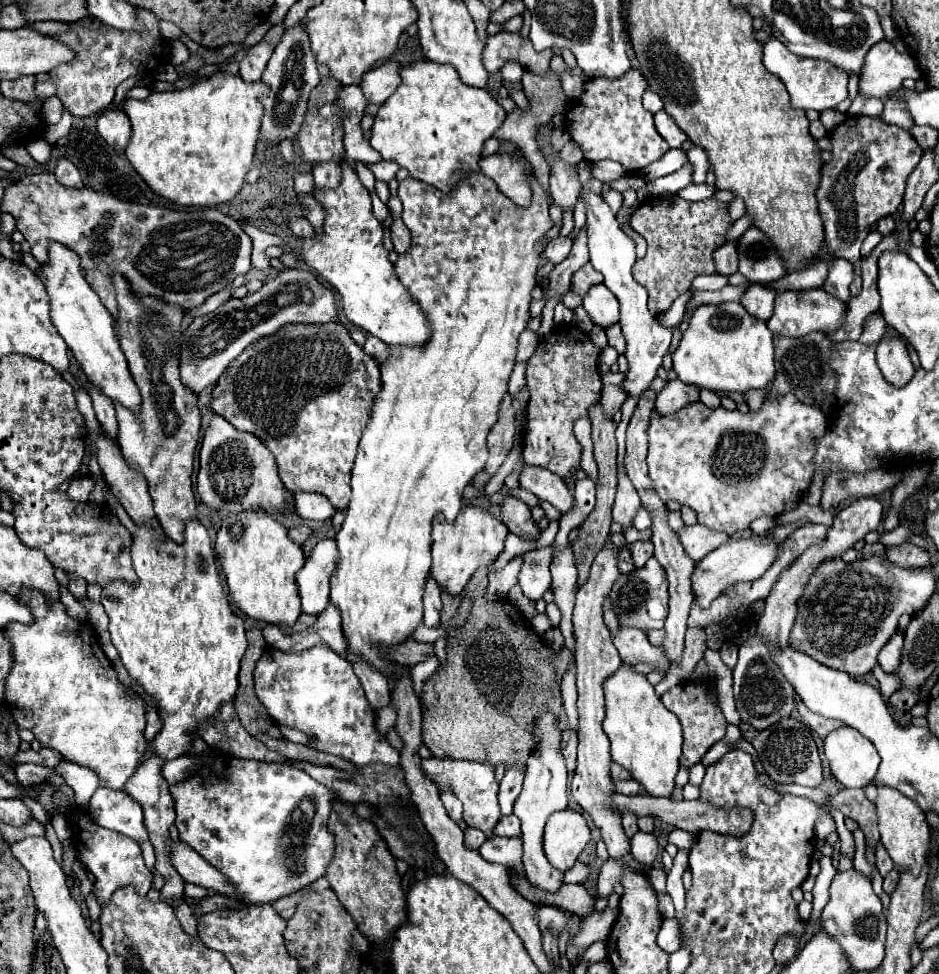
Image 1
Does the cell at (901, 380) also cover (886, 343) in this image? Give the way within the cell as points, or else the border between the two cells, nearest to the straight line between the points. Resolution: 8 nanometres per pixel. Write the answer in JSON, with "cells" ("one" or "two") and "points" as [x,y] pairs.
{"cells":"one","points":[[905,377],[896,348]]}

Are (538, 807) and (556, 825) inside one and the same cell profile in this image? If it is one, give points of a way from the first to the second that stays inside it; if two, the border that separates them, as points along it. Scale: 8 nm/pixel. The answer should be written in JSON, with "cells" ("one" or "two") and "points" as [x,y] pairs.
{"cells":"two","points":[[564,873],[555,868],[545,856],[544,827],[546,827],[547,820],[551,814],[569,807]]}

